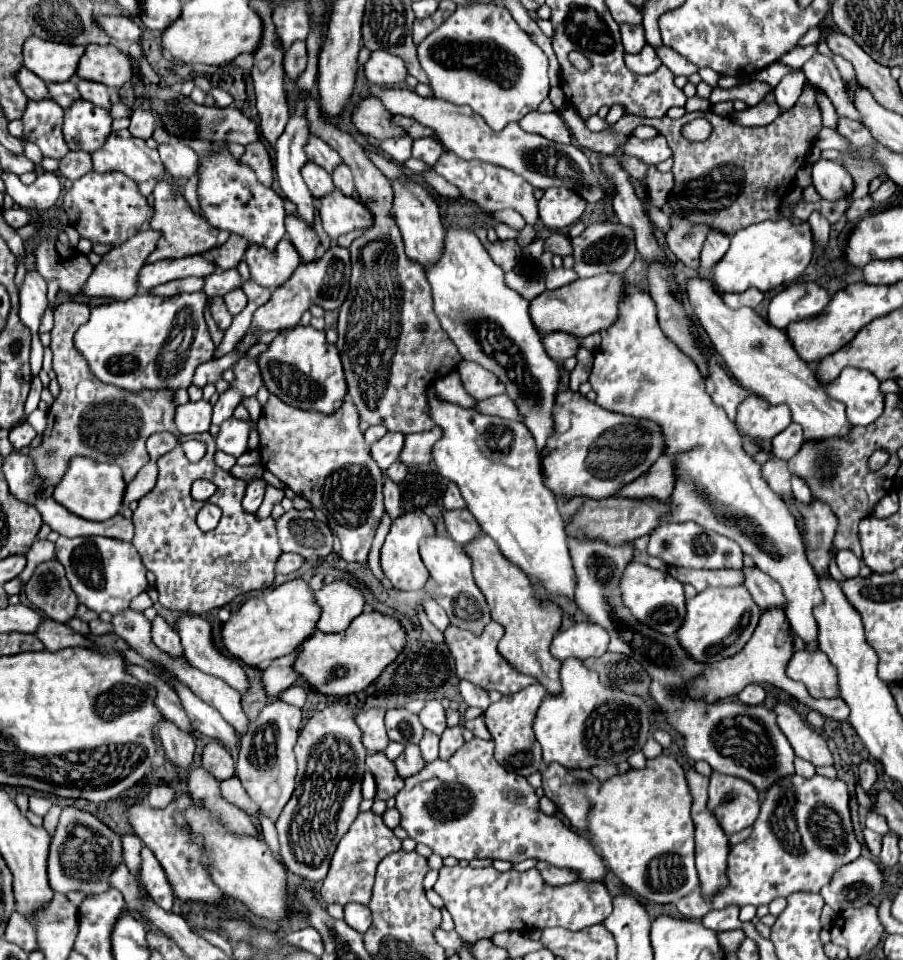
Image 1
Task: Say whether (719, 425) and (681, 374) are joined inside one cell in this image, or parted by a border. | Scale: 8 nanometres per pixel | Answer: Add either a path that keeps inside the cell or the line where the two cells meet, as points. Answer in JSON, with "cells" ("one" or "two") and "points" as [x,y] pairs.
{"cells":"one","points":[[688,402]]}

